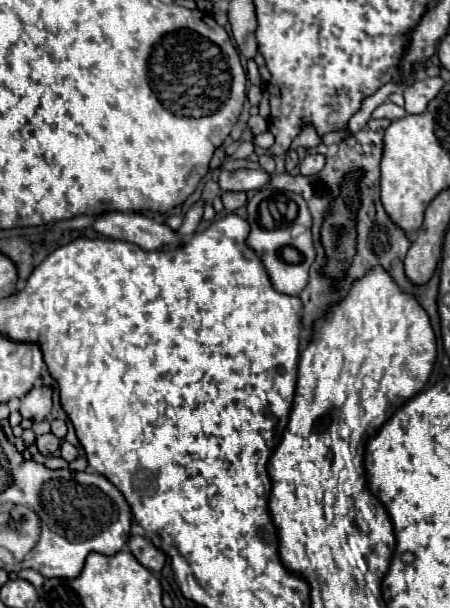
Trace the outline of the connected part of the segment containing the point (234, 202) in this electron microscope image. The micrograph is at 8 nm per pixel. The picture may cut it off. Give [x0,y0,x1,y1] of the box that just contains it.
[221,193,247,213]

